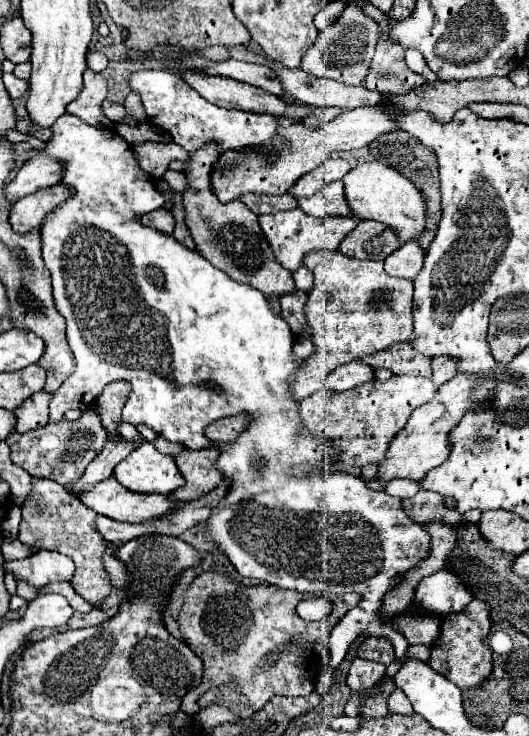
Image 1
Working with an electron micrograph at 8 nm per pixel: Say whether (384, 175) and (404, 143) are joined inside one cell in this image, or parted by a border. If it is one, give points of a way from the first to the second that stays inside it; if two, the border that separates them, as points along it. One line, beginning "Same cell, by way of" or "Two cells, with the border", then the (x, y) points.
Two cells, with the border (376, 161), (395, 168), (400, 174), (409, 178), (410, 182), (414, 183), (414, 186), (423, 191), (427, 206), (426, 229), (425, 233), (417, 241)

